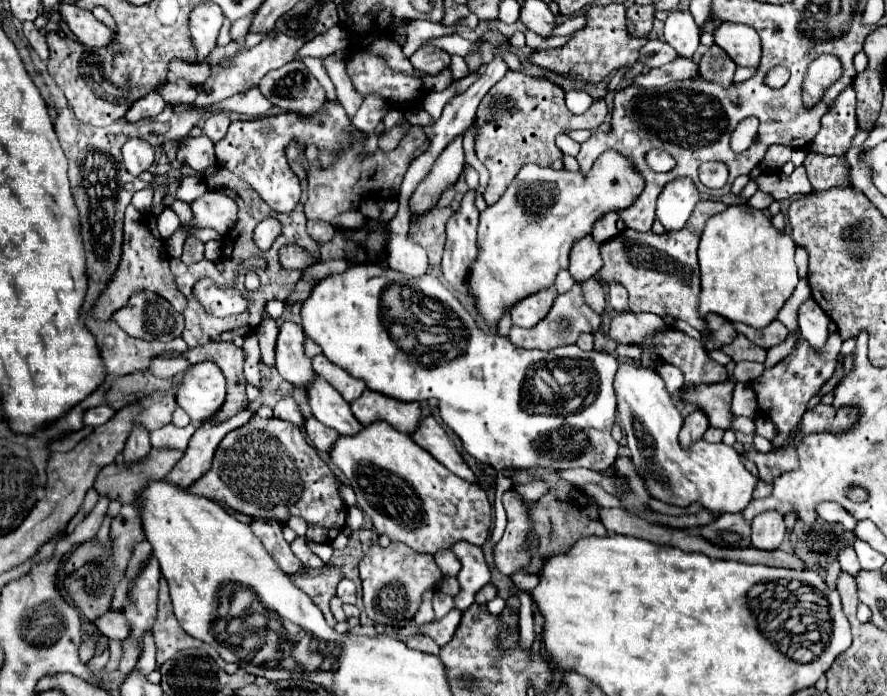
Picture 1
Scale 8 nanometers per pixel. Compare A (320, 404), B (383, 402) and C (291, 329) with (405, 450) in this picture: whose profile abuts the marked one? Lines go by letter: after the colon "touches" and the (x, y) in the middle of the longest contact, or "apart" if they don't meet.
A: touches (352, 435)
B: touches (390, 425)
C: apart

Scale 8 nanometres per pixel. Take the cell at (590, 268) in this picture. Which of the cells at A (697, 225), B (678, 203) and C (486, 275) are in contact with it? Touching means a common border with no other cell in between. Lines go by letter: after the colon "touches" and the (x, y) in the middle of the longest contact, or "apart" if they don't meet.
A: touches (602, 260)
B: apart
C: touches (572, 249)

